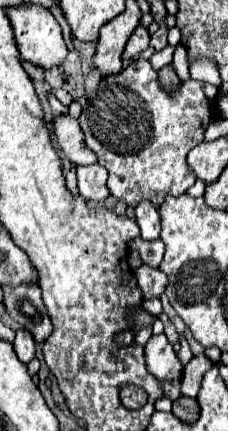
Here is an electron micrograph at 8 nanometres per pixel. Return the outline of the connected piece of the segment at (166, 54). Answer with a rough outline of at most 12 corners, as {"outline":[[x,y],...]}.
{"outline":[[166,46],[149,59],[156,71],[173,60],[175,48]]}

